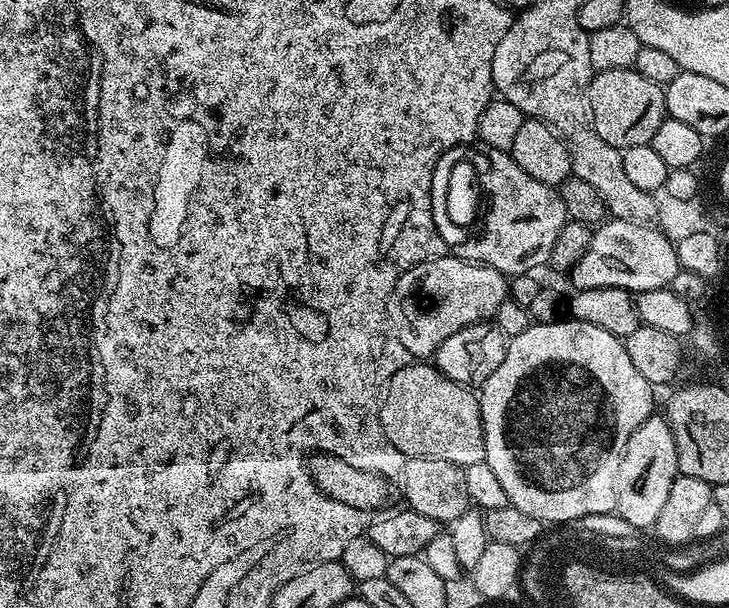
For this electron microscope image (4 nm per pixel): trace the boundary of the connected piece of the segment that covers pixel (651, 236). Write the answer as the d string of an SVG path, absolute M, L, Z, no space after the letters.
M612 218L607 222L601 223L593 231L592 241L586 250L586 254L582 254L580 261L571 268L570 277L572 276L573 284L571 287L576 290L582 288L621 288L635 294L646 290L669 287L674 274L678 274L681 270L680 263L676 257L675 243L669 240L660 231L659 227L639 220L617 220Z

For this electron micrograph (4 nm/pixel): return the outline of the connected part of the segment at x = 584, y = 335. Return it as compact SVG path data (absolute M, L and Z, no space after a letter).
M557 318L550 324L532 322L524 333L509 339L506 358L502 358L502 366L498 366L498 370L494 370L490 378L486 378L478 392L486 442L484 459L487 460L490 470L494 470L494 475L501 480L502 487L506 489L508 503L522 510L522 514L530 514L530 518L538 518L548 526L579 522L583 516L615 513L618 466L622 466L622 454L626 450L626 442L630 442L630 434L634 434L634 430L638 430L638 426L642 426L642 422L646 422L649 416L653 415L652 392L653 385L648 384L646 378L638 374L634 362L630 362L630 354L626 354L623 339L610 334L610 330L590 326L590 322L571 318Z

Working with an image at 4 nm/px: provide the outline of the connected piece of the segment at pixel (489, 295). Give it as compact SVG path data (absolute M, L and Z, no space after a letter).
M445 254L434 260L423 260L398 278L388 299L386 320L396 339L406 346L413 358L432 358L450 334L458 334L458 330L471 324L491 321L506 299L509 299L508 280L501 272L485 264L477 264L475 260L459 260L455 254Z

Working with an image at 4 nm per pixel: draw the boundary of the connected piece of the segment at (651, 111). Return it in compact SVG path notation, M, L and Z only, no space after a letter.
M635 67L596 72L588 84L586 99L590 123L598 138L621 150L651 144L668 111L664 101L664 88L642 78Z

